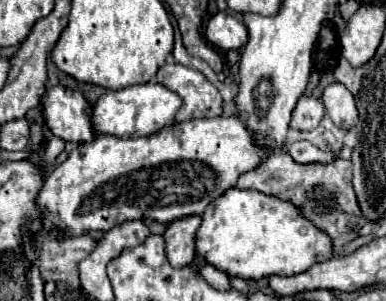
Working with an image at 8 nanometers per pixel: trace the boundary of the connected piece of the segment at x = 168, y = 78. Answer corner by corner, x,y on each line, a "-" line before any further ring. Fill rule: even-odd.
163,65
157,73
157,81
179,93
183,107
179,109
175,121
183,119
205,119
221,115
221,95
219,91
203,77
203,73
189,69
185,65

